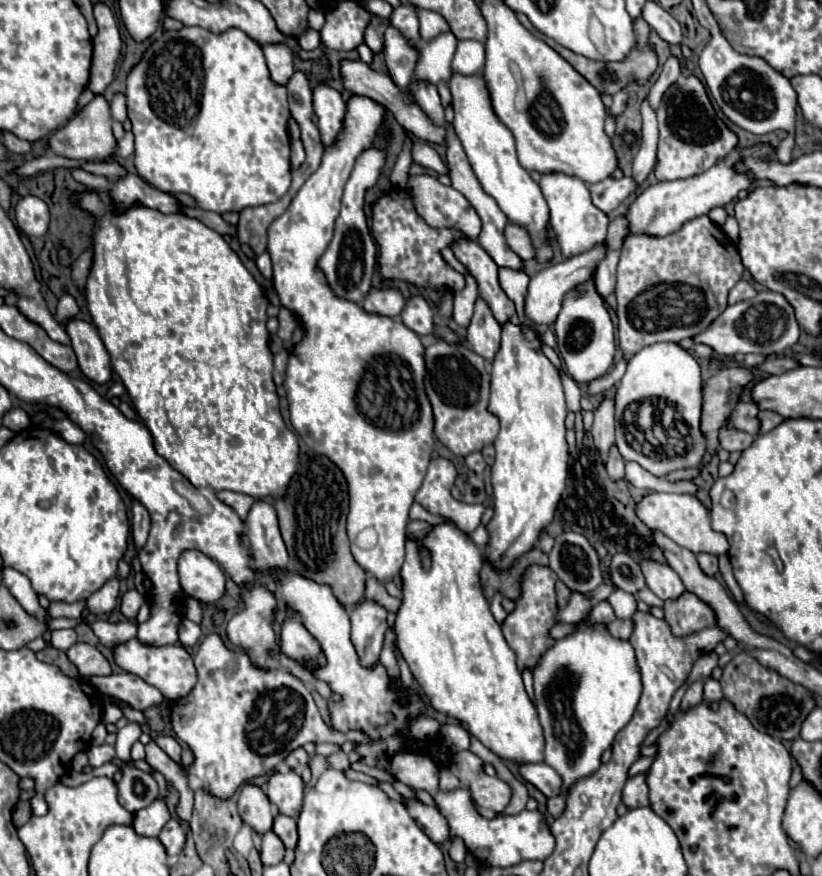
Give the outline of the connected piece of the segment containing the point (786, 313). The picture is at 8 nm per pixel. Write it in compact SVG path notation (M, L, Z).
M765 290L755 298L727 306L727 310L701 334L693 340L709 344L719 356L741 354L775 354L791 348L799 340L799 324L795 320L793 306L785 300L783 294Z

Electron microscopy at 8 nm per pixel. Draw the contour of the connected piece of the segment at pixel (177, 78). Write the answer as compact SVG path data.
M183 28L179 32L165 30L159 40L155 40L149 50L129 74L127 78L127 110L133 124L135 134L135 168L137 174L147 180L151 186L163 190L163 192L185 192L189 194L195 204L203 210L213 212L241 212L247 206L263 206L277 202L291 184L291 170L289 170L289 134L287 134L287 120L289 120L289 106L287 106L287 88L277 86L269 78L269 70L265 64L263 50L257 42L253 42L245 32L231 28L223 34L213 34L203 28Z

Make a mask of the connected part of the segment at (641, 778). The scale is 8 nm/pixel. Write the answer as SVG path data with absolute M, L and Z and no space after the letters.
M647 772L631 776L623 788L623 802L627 808L649 806L649 788L647 788Z

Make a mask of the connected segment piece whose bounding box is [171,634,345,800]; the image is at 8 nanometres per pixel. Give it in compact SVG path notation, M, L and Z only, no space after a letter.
M209 634L201 648L195 654L197 668L197 686L189 696L175 700L171 704L171 726L185 744L195 754L195 762L191 766L191 774L197 776L203 784L203 790L215 798L227 800L231 798L243 784L251 782L257 776L273 772L295 748L305 746L307 742L345 742L345 734L331 732L305 684L287 670L259 670L253 668L245 654L227 650L223 640L217 634Z

